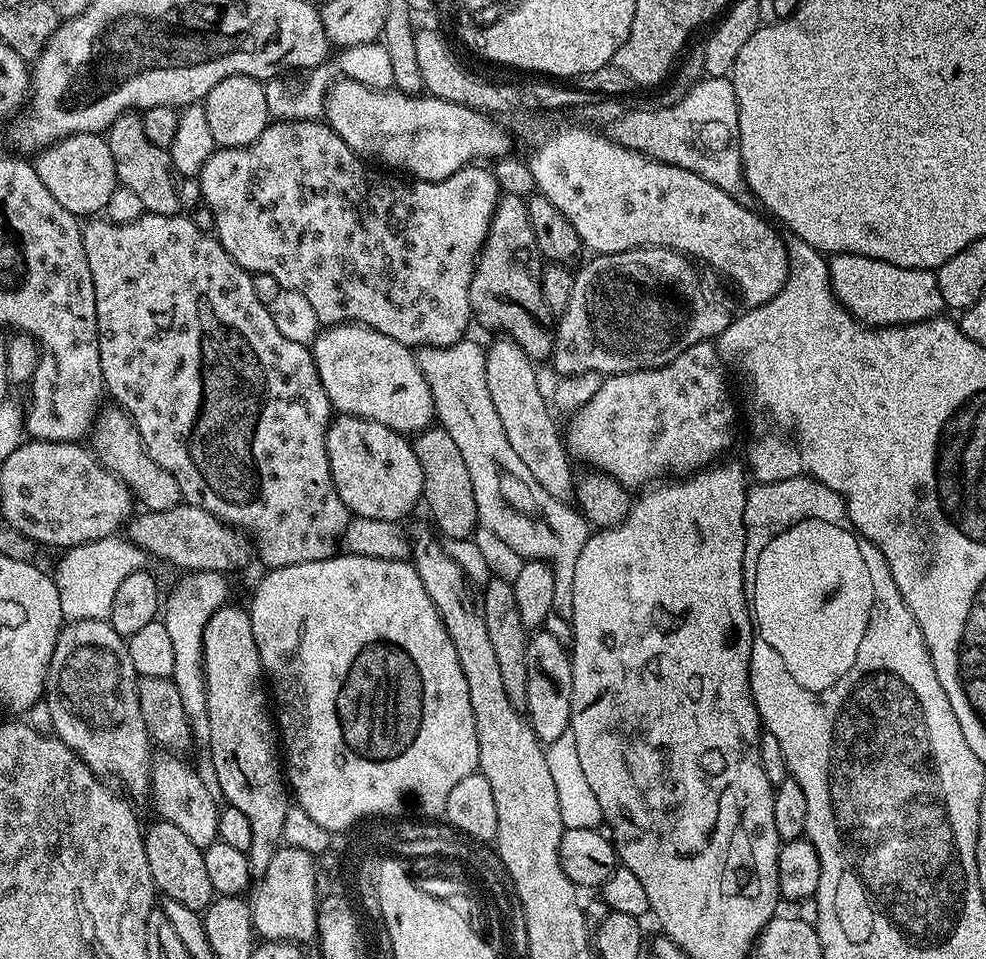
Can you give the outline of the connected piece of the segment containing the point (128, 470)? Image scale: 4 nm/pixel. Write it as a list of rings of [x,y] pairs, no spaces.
[[[104,406],[99,409],[90,433],[91,451],[96,453],[102,467],[114,473],[131,490],[133,497],[139,503],[140,500],[144,503],[141,505],[149,512],[170,510],[175,504],[181,503],[182,497],[178,482],[174,482],[174,474],[166,474],[162,466],[152,461],[128,413],[119,406],[111,407]]]

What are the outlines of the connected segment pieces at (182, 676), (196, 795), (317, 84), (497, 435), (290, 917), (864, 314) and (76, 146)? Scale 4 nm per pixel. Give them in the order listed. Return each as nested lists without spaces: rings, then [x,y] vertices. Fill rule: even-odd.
[[[216,571],[188,572],[183,576],[185,577],[177,582],[169,596],[167,593],[162,606],[162,619],[169,631],[170,642],[173,643],[174,670],[170,683],[182,697],[182,706],[186,706],[193,741],[207,742],[210,738],[210,718],[208,689],[204,686],[204,634],[206,623],[229,599],[229,579]]]
[[[162,754],[152,761],[150,771],[150,797],[159,819],[172,822],[181,830],[182,834],[200,849],[206,849],[218,838],[217,818],[219,805],[215,795],[202,782],[199,771],[192,765],[188,766],[181,757],[174,754]]]
[[[382,42],[362,43],[358,46],[341,49],[332,59],[322,63],[318,69],[319,74],[312,74],[305,84],[297,88],[291,88],[283,84],[283,79],[267,81],[264,84],[266,90],[266,106],[269,117],[281,120],[315,120],[324,115],[324,97],[328,91],[330,80],[336,75],[358,81],[374,90],[387,91],[394,86],[393,70],[390,65],[390,54]],[[322,74],[323,76],[316,76]],[[328,78],[328,79],[327,79]]]
[[[465,338],[457,344],[441,348],[425,346],[415,353],[416,364],[422,370],[426,386],[430,386],[430,394],[434,398],[435,423],[444,428],[446,434],[450,434],[450,438],[457,444],[462,458],[466,461],[466,470],[470,473],[470,482],[476,491],[479,527],[493,532],[510,551],[517,552],[520,558],[543,560],[545,564],[550,564],[554,574],[555,611],[561,616],[571,617],[574,566],[578,563],[578,554],[582,554],[582,546],[586,546],[590,535],[588,519],[584,517],[583,512],[547,492],[535,480],[534,474],[530,474],[522,458],[514,454],[514,446],[510,446],[510,438],[506,438],[502,418],[498,418],[498,410],[494,410],[494,402],[486,386],[486,355],[481,352],[482,348],[479,348],[472,338]]]
[[[287,846],[277,847],[270,866],[255,885],[256,897],[251,897],[252,926],[257,937],[268,942],[301,942],[317,939],[316,915],[318,870],[312,867],[314,856],[306,850]]]
[[[841,252],[828,260],[828,273],[832,279],[832,292],[837,300],[848,309],[850,315],[869,326],[910,324],[914,320],[931,320],[932,317],[941,315],[946,308],[942,290],[938,290],[935,271],[926,268],[903,268],[894,266],[890,262]]]
[[[83,132],[55,140],[35,153],[34,167],[38,178],[42,178],[42,186],[50,190],[58,206],[78,218],[103,213],[106,202],[110,202],[110,194],[114,194],[118,186],[114,154],[110,154],[107,139],[99,132]]]

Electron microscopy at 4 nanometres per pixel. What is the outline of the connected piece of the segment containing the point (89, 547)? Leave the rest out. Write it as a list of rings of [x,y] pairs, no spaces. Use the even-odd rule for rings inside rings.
[[[119,535],[74,546],[61,556],[64,557],[56,564],[54,579],[58,598],[62,602],[62,614],[68,622],[82,619],[108,621],[118,582],[122,582],[122,578],[130,578],[132,572],[141,571],[145,567],[144,560],[146,561],[146,554],[139,546]]]

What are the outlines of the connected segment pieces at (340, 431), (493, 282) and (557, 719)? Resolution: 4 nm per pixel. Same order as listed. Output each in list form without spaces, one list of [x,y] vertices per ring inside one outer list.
[[[340,414],[329,423],[326,448],[330,458],[330,474],[334,478],[334,490],[338,490],[338,498],[342,498],[353,517],[400,522],[403,516],[411,514],[415,504],[421,503],[424,495],[422,466],[418,462],[413,441],[407,435],[373,420]]]
[[[520,194],[501,195],[490,222],[490,230],[484,239],[484,248],[476,260],[476,269],[470,282],[470,306],[475,323],[484,328],[493,328],[496,334],[503,333],[513,340],[534,362],[547,361],[554,351],[554,313],[546,306],[542,298],[540,274],[542,257],[534,242],[534,230],[530,230],[528,202]]]
[[[536,630],[528,637],[526,650],[528,702],[526,716],[540,743],[547,745],[562,738],[572,726],[572,657],[569,649],[554,634]]]

